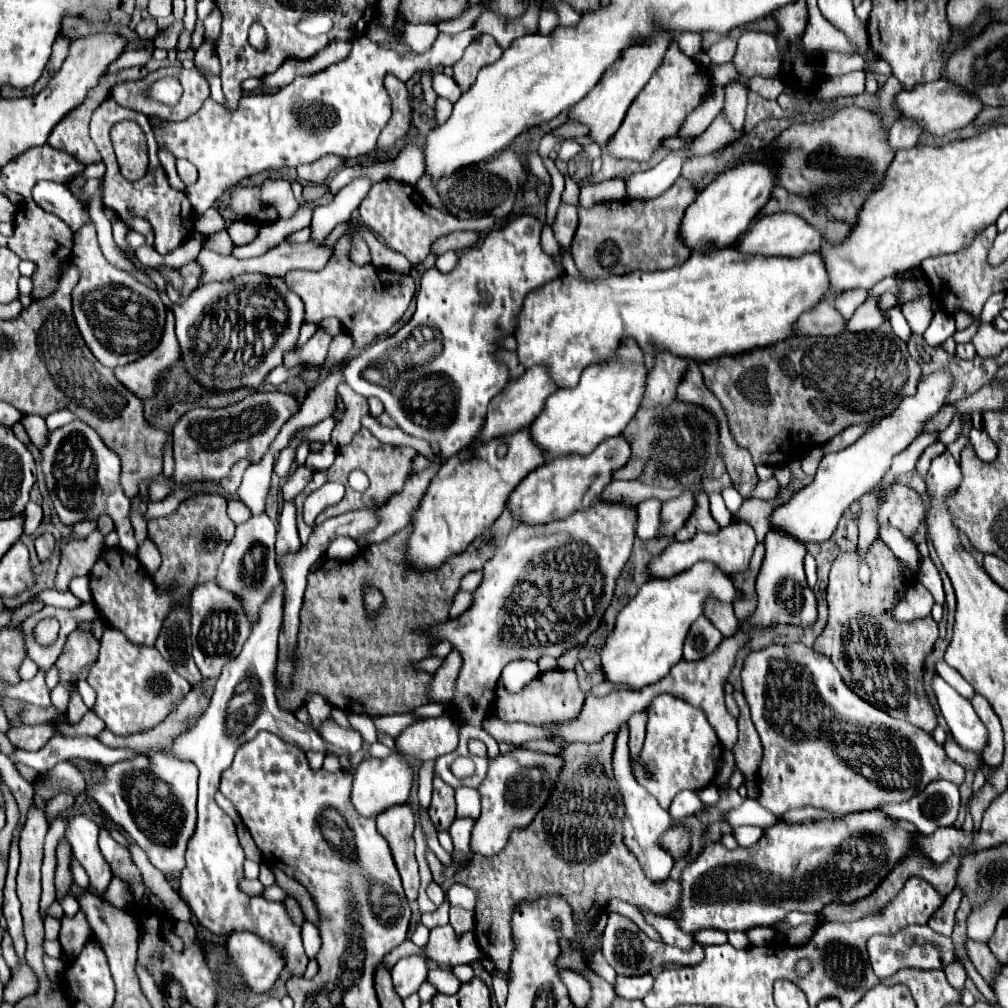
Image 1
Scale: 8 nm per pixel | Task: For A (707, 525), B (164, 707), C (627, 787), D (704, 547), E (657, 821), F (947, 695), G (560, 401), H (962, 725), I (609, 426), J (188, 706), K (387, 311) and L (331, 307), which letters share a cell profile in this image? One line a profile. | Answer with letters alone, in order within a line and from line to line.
A
B
C E
D
F H
G I
J
K L

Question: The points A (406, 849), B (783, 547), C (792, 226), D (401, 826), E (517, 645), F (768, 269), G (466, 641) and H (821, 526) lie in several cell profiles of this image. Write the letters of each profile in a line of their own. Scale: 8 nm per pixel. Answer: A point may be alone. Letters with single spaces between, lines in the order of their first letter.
A D
B
C
E G
F
H

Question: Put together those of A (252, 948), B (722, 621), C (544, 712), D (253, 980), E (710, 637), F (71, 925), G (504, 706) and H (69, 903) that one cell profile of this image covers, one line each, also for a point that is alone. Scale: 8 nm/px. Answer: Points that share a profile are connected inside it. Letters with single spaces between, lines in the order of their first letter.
A D
B
C G
E
F
H

